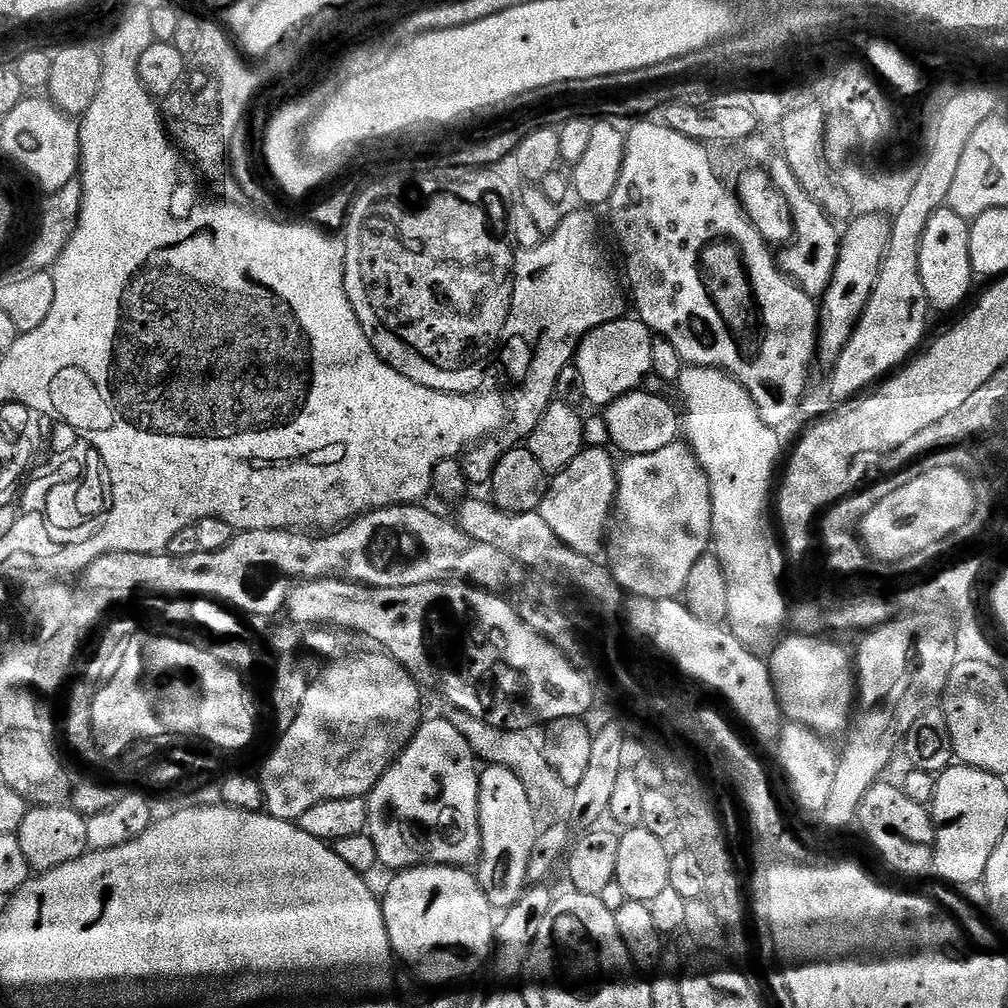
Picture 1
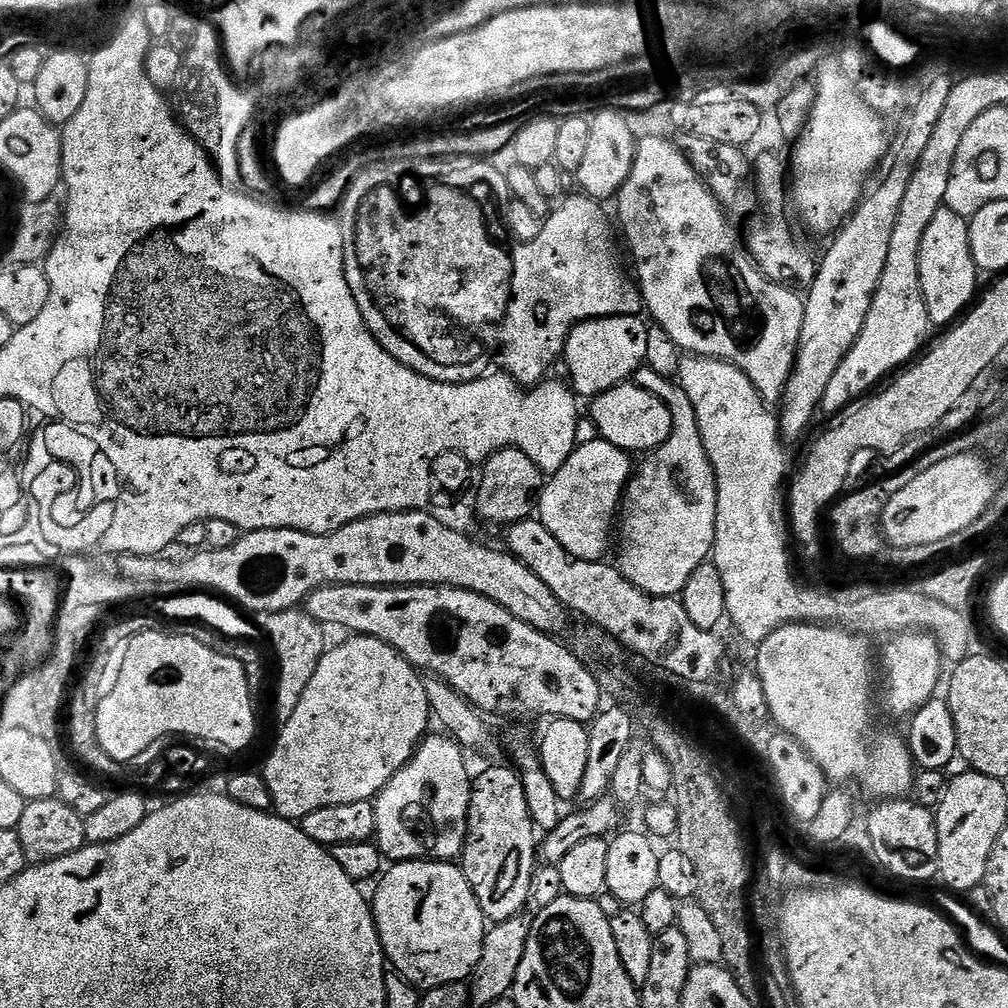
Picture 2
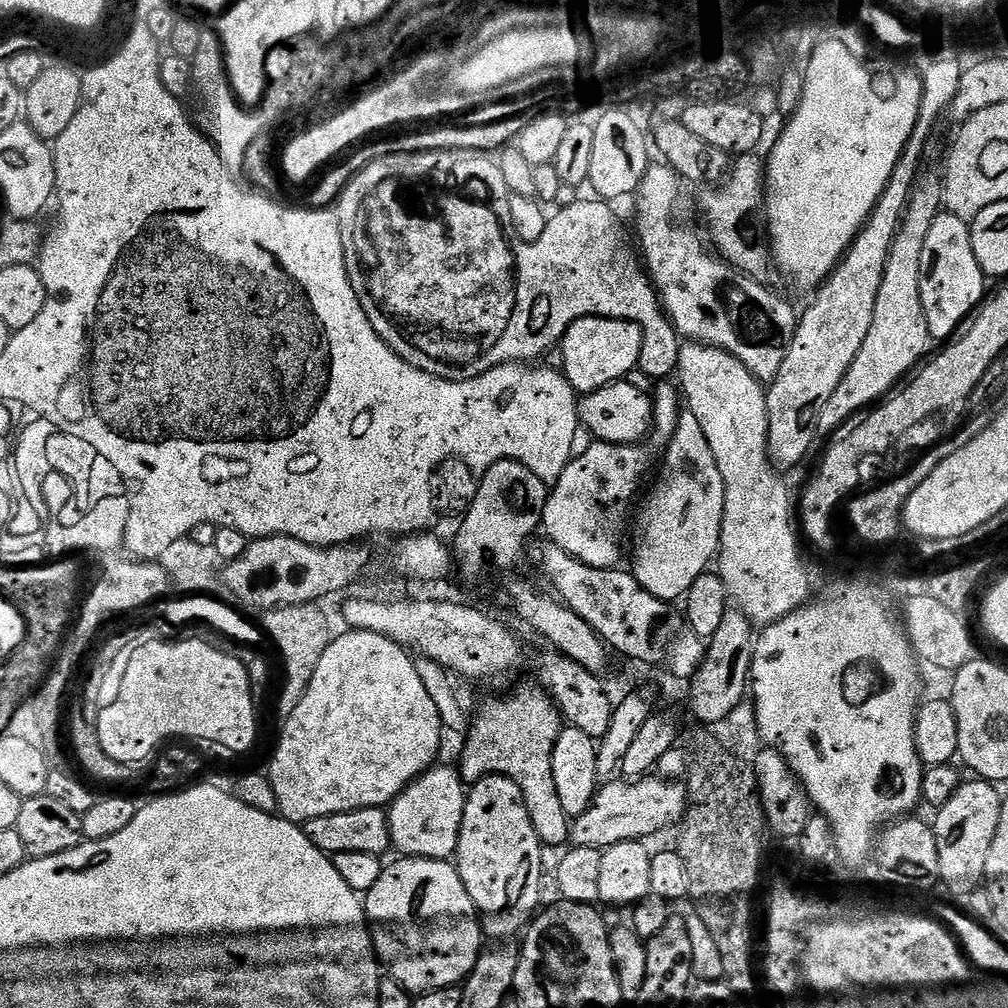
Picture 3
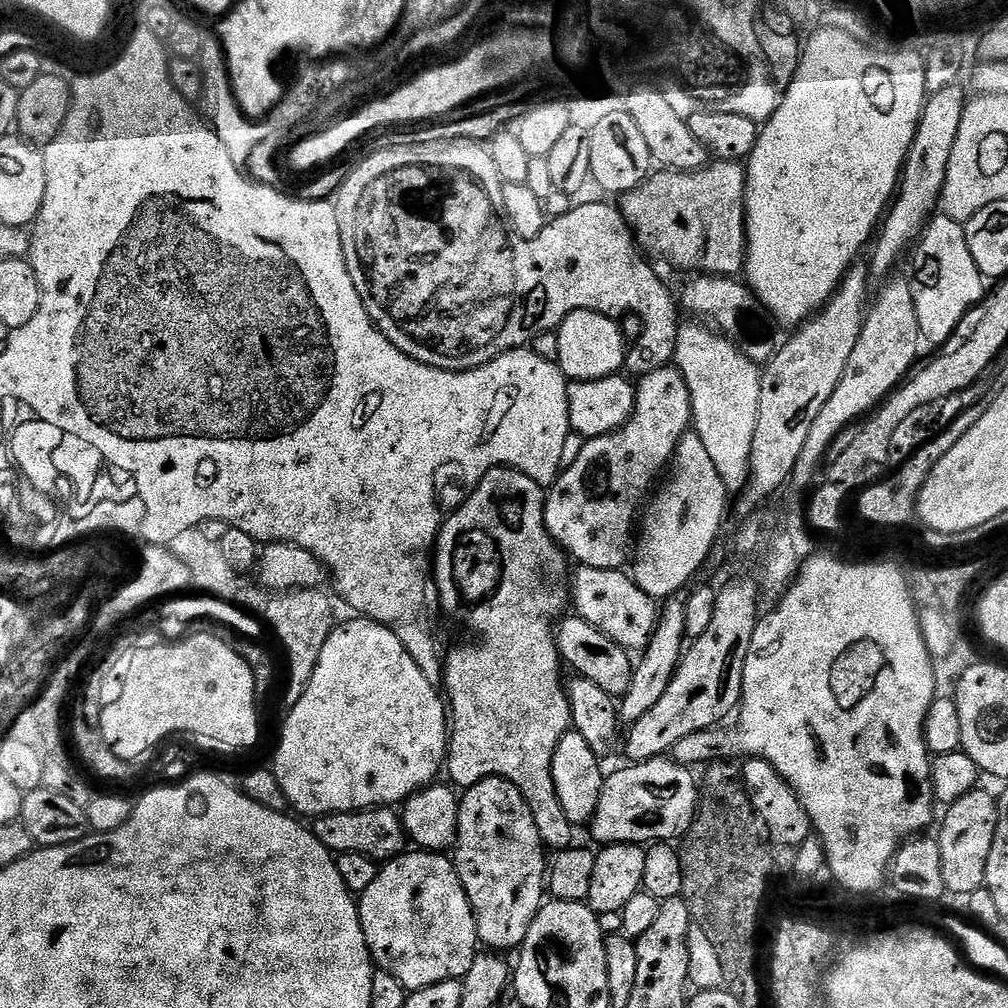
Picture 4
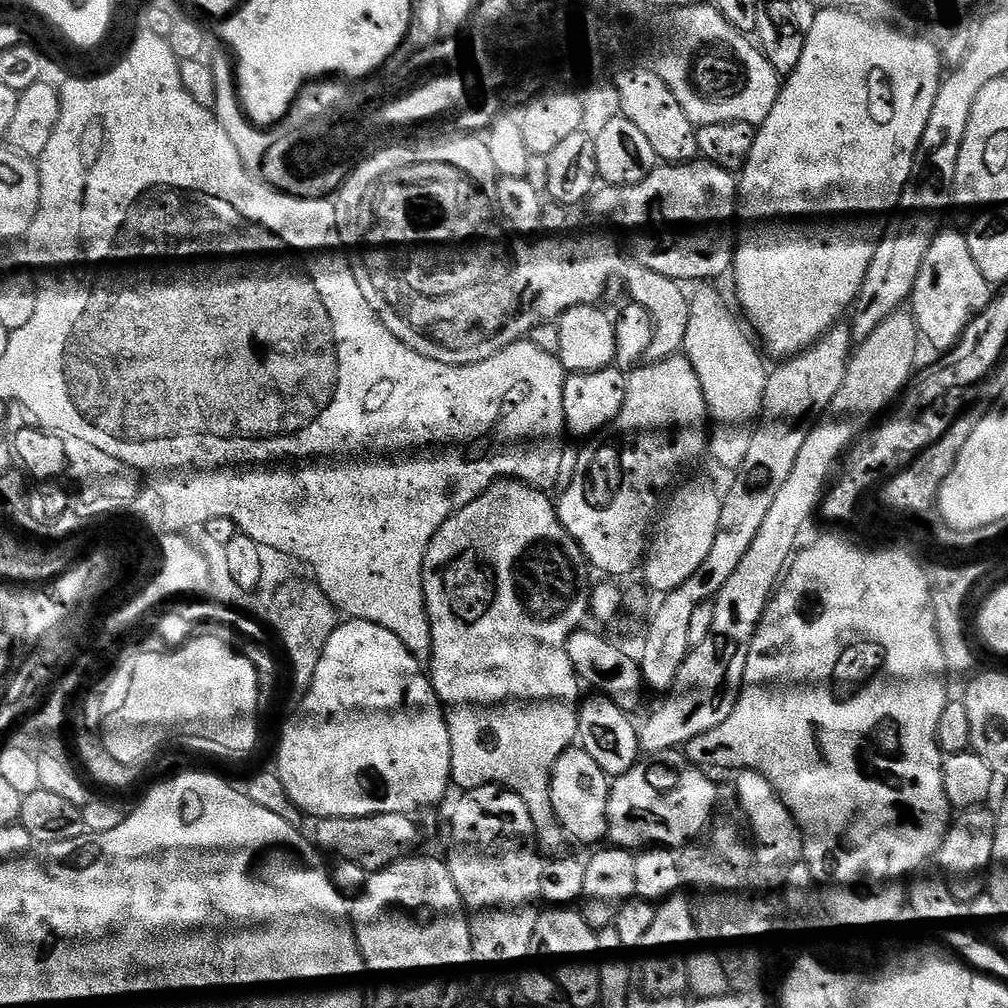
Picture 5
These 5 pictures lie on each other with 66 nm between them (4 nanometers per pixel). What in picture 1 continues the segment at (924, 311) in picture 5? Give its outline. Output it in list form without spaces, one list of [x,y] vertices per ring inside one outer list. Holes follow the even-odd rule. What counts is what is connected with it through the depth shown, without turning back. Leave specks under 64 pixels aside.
[[[948,207],[939,208],[926,222],[920,247],[920,273],[922,286],[928,295],[929,305],[940,312],[956,308],[968,296],[972,288],[974,273],[970,262],[970,242],[968,241],[969,221],[964,220]]]

